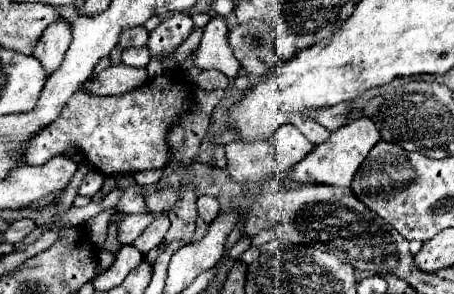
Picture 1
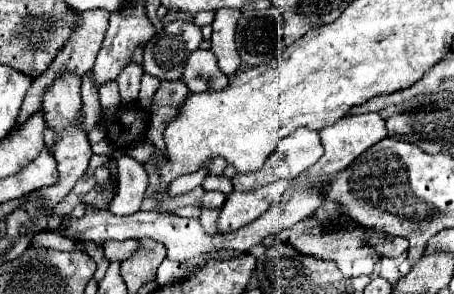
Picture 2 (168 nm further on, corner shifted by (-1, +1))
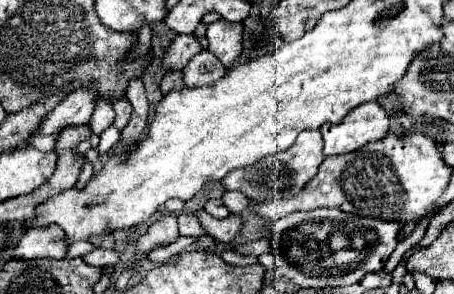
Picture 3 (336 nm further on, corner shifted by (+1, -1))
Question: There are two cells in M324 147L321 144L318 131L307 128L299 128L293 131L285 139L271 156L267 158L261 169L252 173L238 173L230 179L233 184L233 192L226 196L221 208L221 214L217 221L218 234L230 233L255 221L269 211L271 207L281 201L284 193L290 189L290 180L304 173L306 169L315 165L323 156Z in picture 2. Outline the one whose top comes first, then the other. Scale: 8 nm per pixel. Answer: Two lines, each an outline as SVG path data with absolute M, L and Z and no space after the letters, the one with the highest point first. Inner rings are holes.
M299 128L293 131L285 139L280 141L280 145L271 156L267 158L261 169L252 173L238 173L230 179L233 184L233 190L239 192L255 191L261 189L264 185L280 180L293 180L293 178L304 173L306 169L315 165L319 158L323 156L324 147L321 144L318 131L309 130L307 128Z
M287 180L274 181L255 191L239 192L233 190L226 196L217 221L218 234L230 233L255 221L281 201L290 189Z

